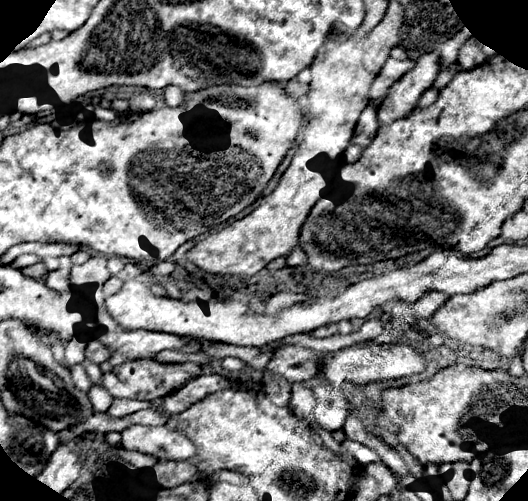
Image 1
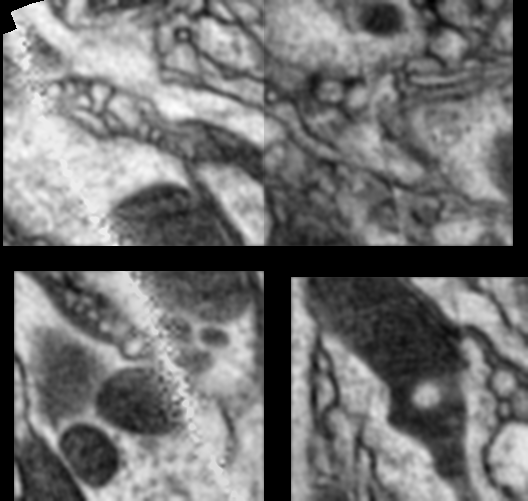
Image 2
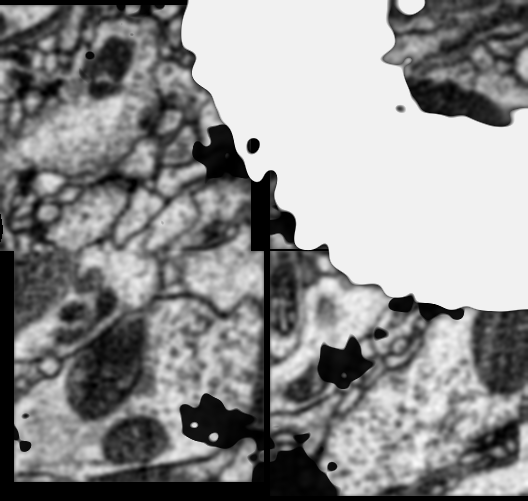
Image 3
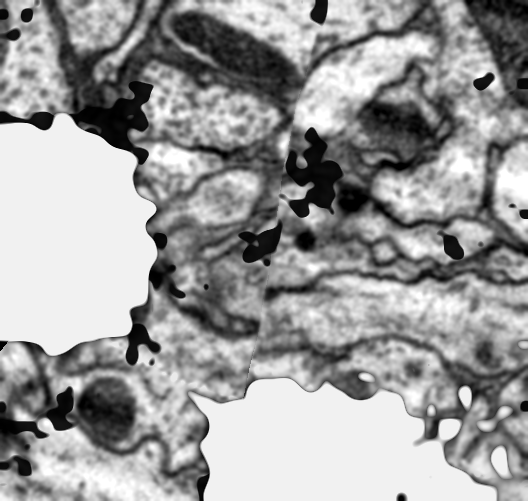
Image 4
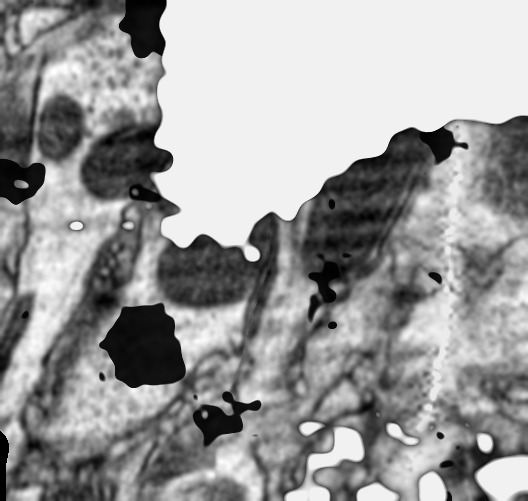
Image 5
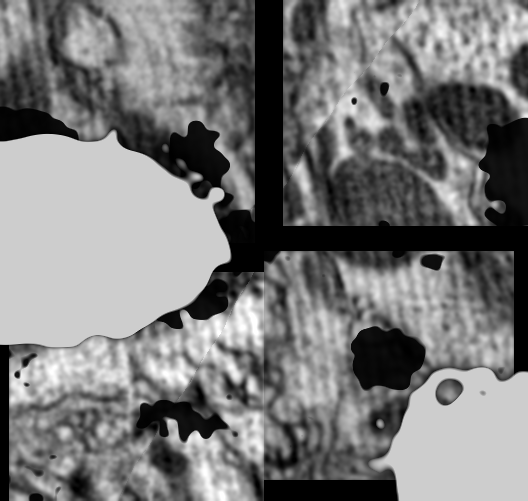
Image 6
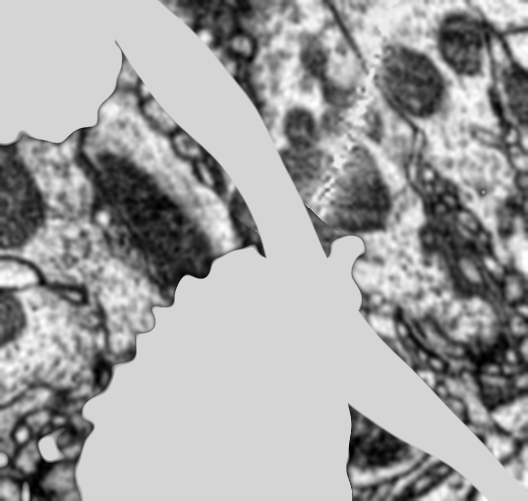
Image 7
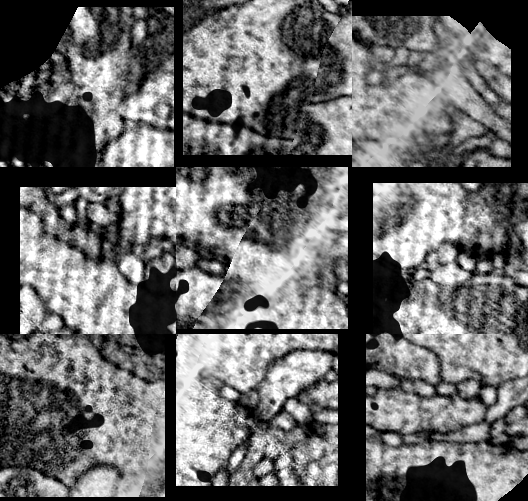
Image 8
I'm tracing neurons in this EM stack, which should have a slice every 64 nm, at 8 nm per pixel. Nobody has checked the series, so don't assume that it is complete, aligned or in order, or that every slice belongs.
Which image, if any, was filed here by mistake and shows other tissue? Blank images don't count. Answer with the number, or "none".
4

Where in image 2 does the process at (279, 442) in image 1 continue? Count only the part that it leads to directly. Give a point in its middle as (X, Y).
(296, 19)

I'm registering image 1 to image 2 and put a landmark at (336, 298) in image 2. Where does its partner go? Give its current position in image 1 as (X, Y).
(329, 222)

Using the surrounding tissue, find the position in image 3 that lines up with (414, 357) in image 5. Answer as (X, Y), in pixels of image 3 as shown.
(186, 141)

